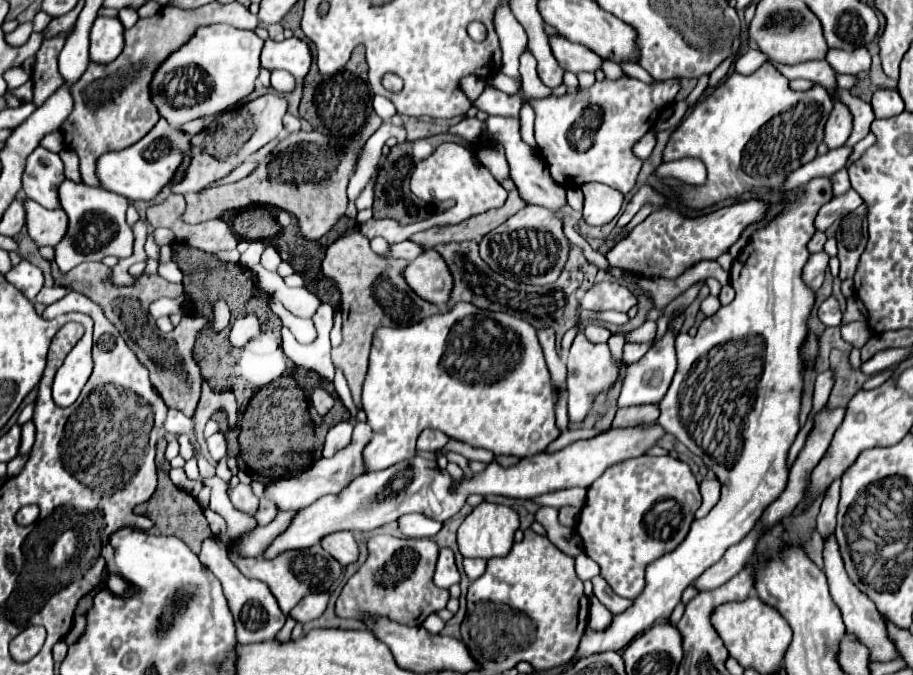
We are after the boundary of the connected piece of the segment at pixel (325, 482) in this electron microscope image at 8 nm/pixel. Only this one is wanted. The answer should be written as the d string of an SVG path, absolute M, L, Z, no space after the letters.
M357 422L353 428L353 440L349 442L349 446L345 446L331 458L315 460L315 464L309 466L309 470L303 470L301 474L271 482L269 486L265 486L265 496L269 496L281 510L301 510L305 506L311 506L313 502L317 502L319 498L323 498L327 494L339 494L355 478L365 474L363 450L365 450L365 444L371 440L371 434L373 434L373 430L367 422Z

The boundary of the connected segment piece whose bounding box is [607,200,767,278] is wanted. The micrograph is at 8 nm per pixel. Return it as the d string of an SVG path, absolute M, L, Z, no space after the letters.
M759 200L731 204L695 218L689 218L673 208L653 210L631 230L631 234L623 236L615 248L607 252L607 260L613 268L627 270L641 278L677 278L697 262L717 260L725 254L749 224L763 218L765 210L765 204Z

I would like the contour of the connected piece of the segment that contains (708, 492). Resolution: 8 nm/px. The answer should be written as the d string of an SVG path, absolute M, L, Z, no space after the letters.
M705 478L703 482L701 482L701 496L703 496L703 504L701 504L701 508L697 510L697 514L695 514L695 518L703 518L703 516L707 516L709 514L709 510L717 504L717 500L719 500L719 482L715 480L715 478Z

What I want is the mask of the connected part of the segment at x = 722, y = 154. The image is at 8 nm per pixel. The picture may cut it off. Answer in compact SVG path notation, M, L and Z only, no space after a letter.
M765 62L761 68L757 68L753 74L731 74L725 84L717 86L697 106L689 112L689 116L679 124L679 128L671 134L671 140L665 146L663 162L669 160L681 160L681 158L699 158L707 168L707 182L705 186L687 188L679 186L677 182L671 182L681 200L691 208L705 208L709 204L715 204L717 200L723 200L727 196L741 196L743 192L751 192L753 188L769 188L769 190L781 190L785 180L791 172L805 166L817 156L817 146L823 140L825 122L833 110L833 102L829 94L823 90L823 86L813 86L807 92L795 92L789 88L789 80L771 64Z

